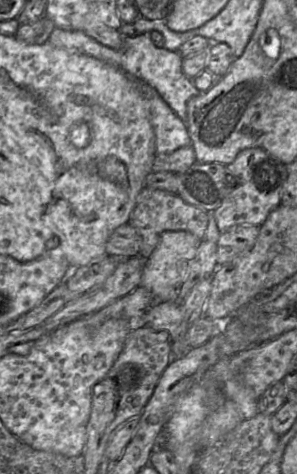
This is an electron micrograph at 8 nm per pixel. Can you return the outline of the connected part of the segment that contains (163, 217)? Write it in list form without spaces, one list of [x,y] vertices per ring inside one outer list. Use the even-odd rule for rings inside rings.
[[[145,187],[137,197],[129,223],[141,236],[140,256],[147,260],[155,250],[162,233],[166,231],[186,231],[197,239],[205,238],[208,212],[185,202],[178,194]]]

